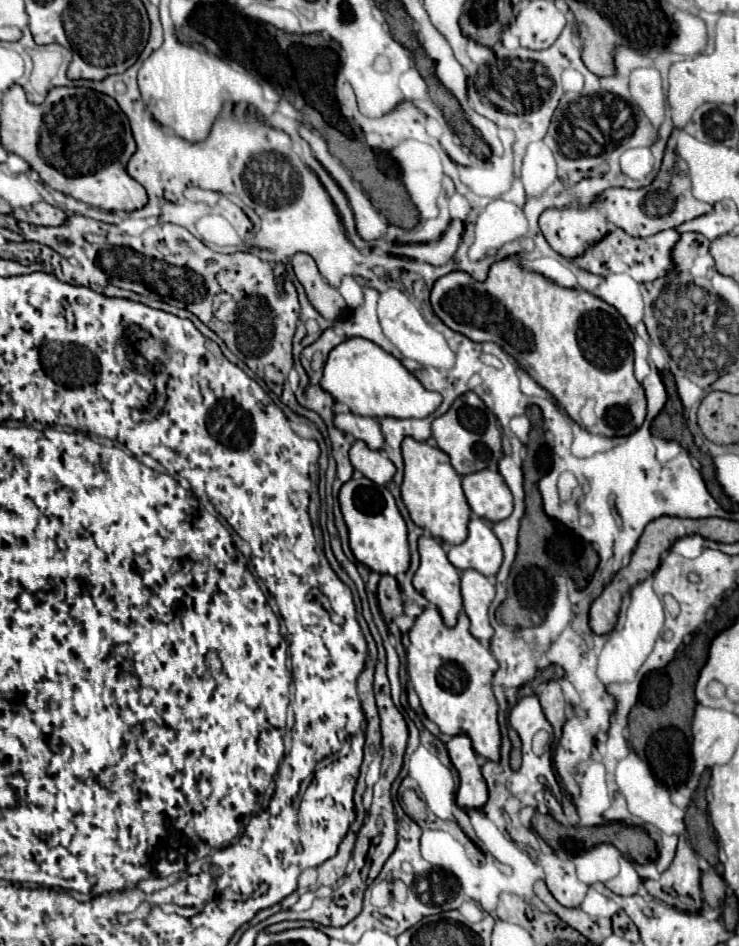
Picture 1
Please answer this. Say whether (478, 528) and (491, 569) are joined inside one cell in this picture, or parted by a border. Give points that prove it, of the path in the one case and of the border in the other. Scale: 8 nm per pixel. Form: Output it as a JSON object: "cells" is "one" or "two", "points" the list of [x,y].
{"cells":"one","points":[[474,536],[486,566]]}

